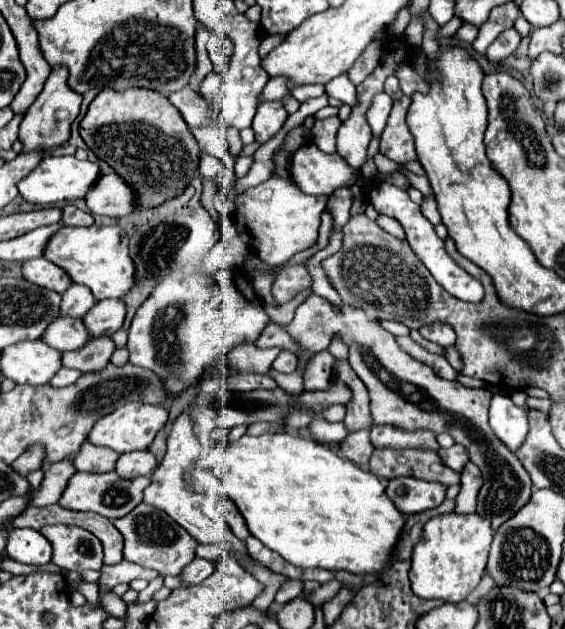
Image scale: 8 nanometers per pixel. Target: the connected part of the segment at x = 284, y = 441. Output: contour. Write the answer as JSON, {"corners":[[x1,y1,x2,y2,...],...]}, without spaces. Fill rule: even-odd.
{"corners":[[264,433,258,437,242,435,234,443,216,443,210,451,200,455,200,461,194,463,188,477,194,493,226,495,232,499,242,513,248,531,268,549,280,553,286,561,302,569,344,569,356,575,380,571,388,563,406,521,406,517,386,497,386,489,374,473,342,459,326,445,290,433]]}

